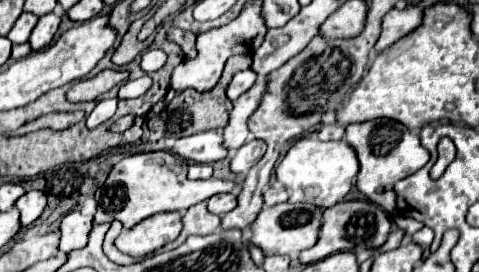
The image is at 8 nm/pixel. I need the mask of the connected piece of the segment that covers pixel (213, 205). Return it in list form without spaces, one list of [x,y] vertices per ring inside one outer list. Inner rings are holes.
[[[232,193],[214,195],[208,199],[208,211],[212,211],[214,215],[226,215],[234,207],[236,207],[236,195],[232,195]]]

